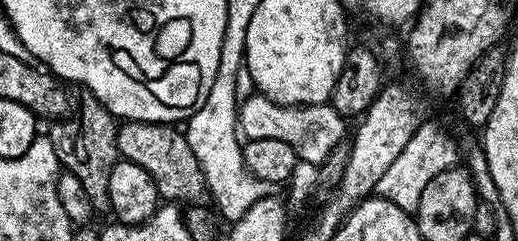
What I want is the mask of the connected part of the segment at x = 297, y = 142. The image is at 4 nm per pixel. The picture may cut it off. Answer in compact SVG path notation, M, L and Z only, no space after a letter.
M254 92L238 106L238 128L246 140L284 140L303 163L321 164L330 153L343 145L347 119L329 104L321 106L281 106Z

